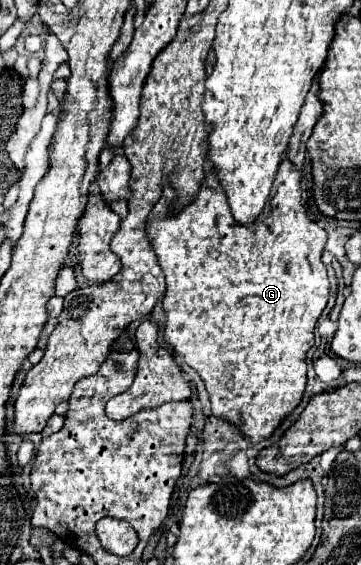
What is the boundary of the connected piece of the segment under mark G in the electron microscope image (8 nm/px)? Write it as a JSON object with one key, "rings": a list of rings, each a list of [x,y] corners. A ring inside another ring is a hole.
{"rings":[[[283,157],[277,169],[271,199],[268,199],[253,229],[231,219],[227,195],[215,169],[205,173],[199,189],[199,201],[191,201],[177,211],[173,205],[175,199],[177,191],[165,175],[161,199],[149,213],[145,227],[167,281],[163,297],[163,311],[167,317],[163,337],[205,381],[213,415],[229,419],[245,437],[257,443],[273,433],[281,419],[297,407],[305,391],[305,353],[313,347],[315,323],[329,301],[329,279],[321,261],[327,233],[307,217],[301,171],[287,157]]]}

